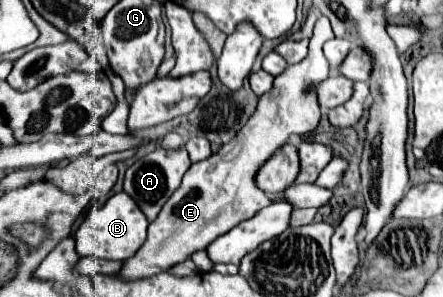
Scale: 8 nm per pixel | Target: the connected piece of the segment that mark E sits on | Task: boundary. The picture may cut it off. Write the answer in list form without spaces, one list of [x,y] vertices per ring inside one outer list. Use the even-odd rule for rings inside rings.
[[[321,16],[309,40],[309,54],[299,64],[287,66],[279,76],[275,76],[273,88],[259,98],[255,116],[251,116],[247,126],[239,130],[229,144],[225,144],[207,160],[193,162],[189,166],[181,180],[181,186],[163,204],[159,216],[149,224],[149,236],[145,244],[137,250],[135,256],[123,262],[121,270],[115,272],[117,278],[141,280],[165,272],[175,264],[185,262],[193,252],[207,248],[207,244],[229,232],[241,220],[255,216],[259,208],[271,204],[267,194],[255,186],[255,172],[277,148],[281,148],[289,140],[289,136],[303,136],[317,128],[321,118],[319,104],[315,100],[315,94],[305,92],[305,88],[329,76],[329,62],[323,56],[323,44],[329,38],[333,38],[329,18]]]

